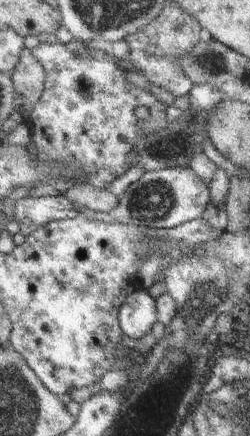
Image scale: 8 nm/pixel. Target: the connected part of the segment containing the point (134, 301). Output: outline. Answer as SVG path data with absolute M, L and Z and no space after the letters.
M139 288L127 298L126 304L120 309L119 318L125 337L141 340L157 324L156 298L147 289Z

